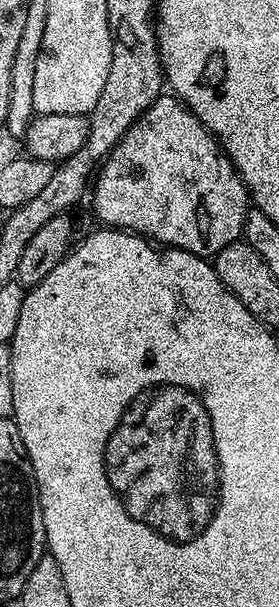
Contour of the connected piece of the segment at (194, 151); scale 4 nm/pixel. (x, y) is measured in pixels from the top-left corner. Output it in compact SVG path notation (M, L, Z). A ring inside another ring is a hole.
M161 95L157 97L156 102L129 127L119 145L115 145L112 148L112 152L104 158L102 164L99 166L98 176L95 178L94 184L90 189L90 197L91 193L92 209L96 212L96 217L100 220L99 224L101 226L113 229L127 229L129 233L138 233L141 237L149 238L161 246L173 249L185 249L194 255L209 259L215 258L216 253L222 251L222 247L230 247L230 243L241 240L244 232L244 224L246 223L246 215L250 208L248 189L244 185L244 180L238 175L238 171L232 166L232 160L220 148L220 143L214 134L175 95Z

